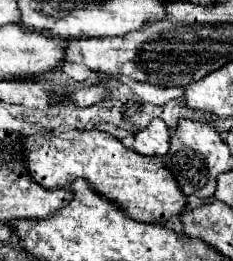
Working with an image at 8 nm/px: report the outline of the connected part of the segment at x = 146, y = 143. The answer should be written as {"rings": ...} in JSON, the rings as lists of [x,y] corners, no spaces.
{"rings":[[[154,119],[146,129],[136,133],[134,151],[148,157],[164,157],[170,147],[170,129],[162,119]]]}

